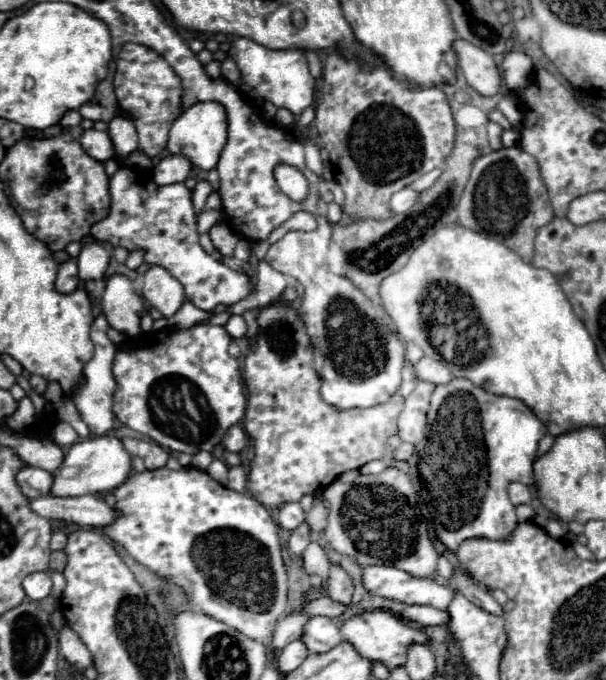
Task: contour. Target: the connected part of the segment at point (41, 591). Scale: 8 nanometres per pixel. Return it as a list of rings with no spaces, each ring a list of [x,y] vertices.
[[[32,573],[24,579],[22,585],[32,601],[40,601],[52,593],[52,579],[48,573]]]

